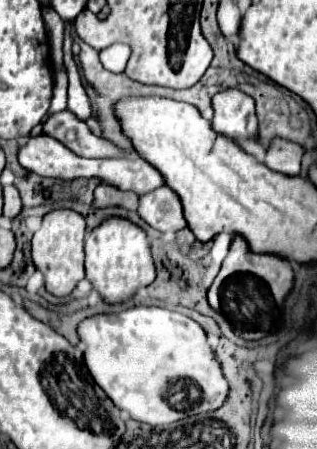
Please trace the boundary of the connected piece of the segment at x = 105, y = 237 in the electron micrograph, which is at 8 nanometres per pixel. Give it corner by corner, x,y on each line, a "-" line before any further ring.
108,219
86,237
86,279
100,297
114,305
134,297
136,289
154,281
154,261
150,255
150,243
146,233
126,219

